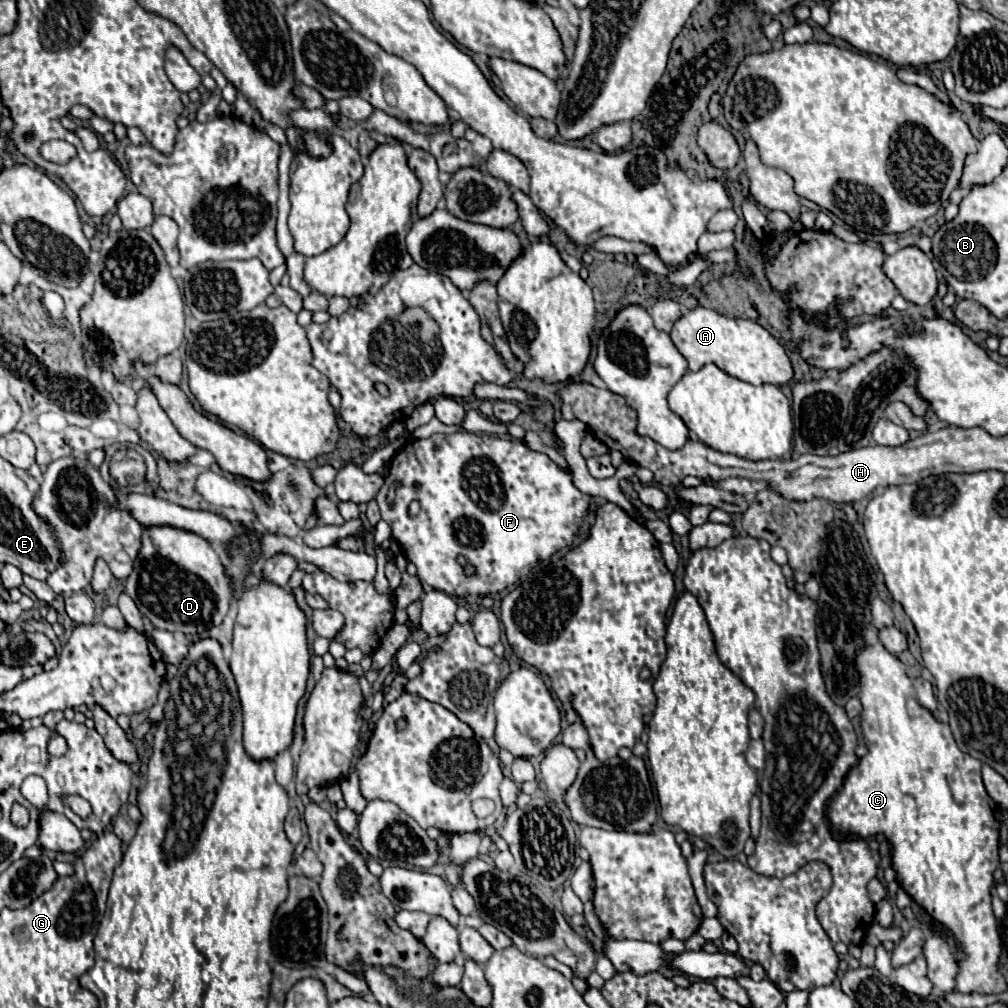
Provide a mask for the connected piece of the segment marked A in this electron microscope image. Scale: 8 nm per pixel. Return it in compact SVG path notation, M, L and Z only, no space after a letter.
M696 307L674 323L670 333L678 351L686 357L690 371L714 363L728 375L752 385L788 385L794 379L794 369L786 349L762 325L746 319L730 319L712 309Z

